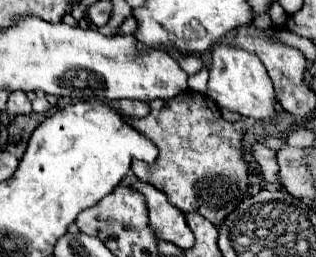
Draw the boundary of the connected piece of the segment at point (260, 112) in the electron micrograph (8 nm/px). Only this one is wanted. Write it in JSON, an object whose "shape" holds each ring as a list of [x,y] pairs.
{"shape":[[[217,44],[213,48],[213,64],[209,70],[207,96],[213,98],[221,108],[237,112],[245,118],[253,118],[263,124],[271,124],[279,118],[279,110],[275,110],[275,92],[271,78],[263,66],[263,62],[245,50],[237,50],[229,44]]]}

